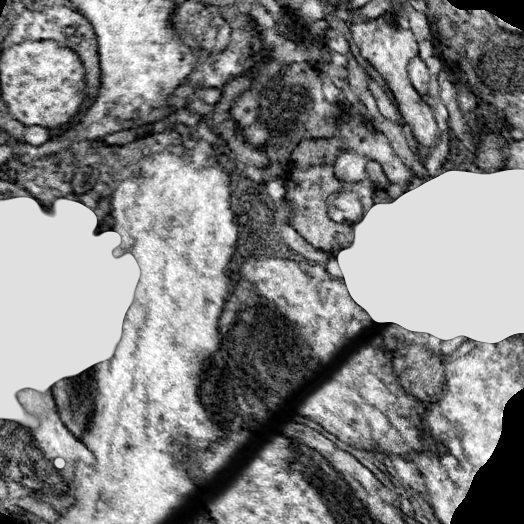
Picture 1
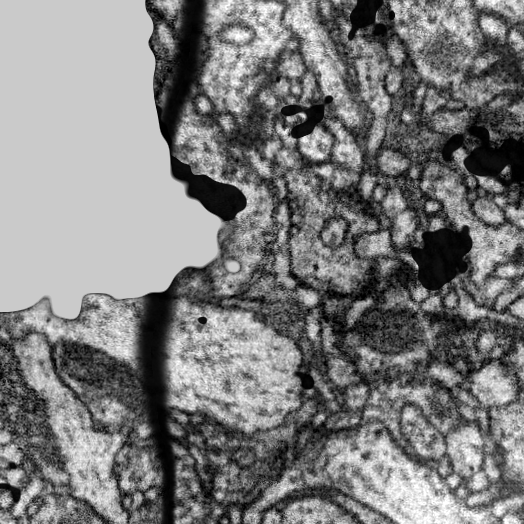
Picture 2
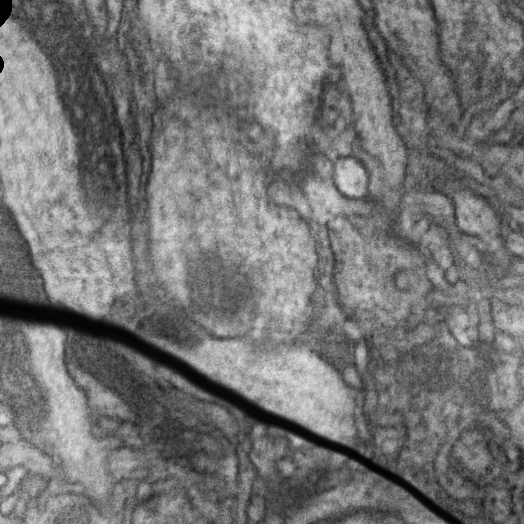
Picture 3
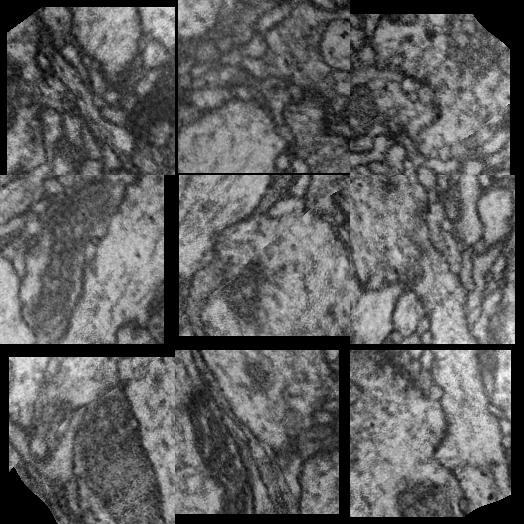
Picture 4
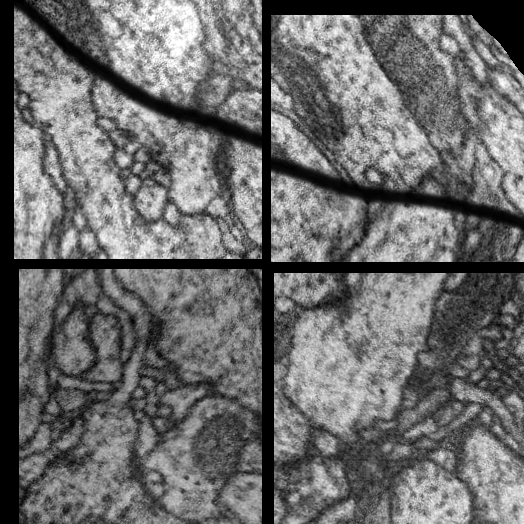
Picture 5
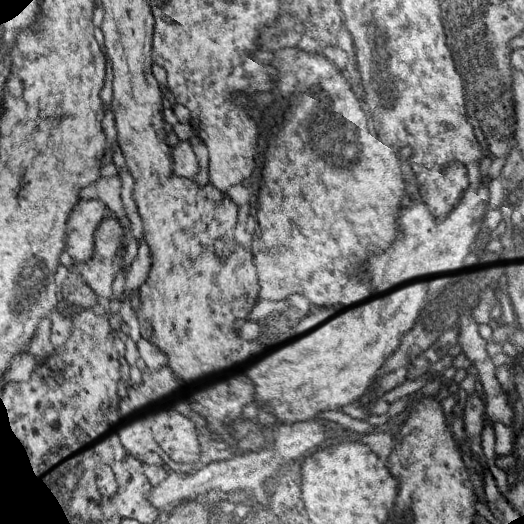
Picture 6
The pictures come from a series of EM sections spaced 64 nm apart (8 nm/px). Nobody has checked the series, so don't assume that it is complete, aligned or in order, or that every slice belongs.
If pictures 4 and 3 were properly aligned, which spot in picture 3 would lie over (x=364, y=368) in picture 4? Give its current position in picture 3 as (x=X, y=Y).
(x=292, y=156)

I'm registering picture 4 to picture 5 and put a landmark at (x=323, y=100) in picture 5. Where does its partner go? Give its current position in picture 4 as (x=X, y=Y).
(x=195, y=419)

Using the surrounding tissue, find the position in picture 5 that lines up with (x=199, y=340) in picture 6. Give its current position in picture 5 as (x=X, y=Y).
(x=229, y=360)

